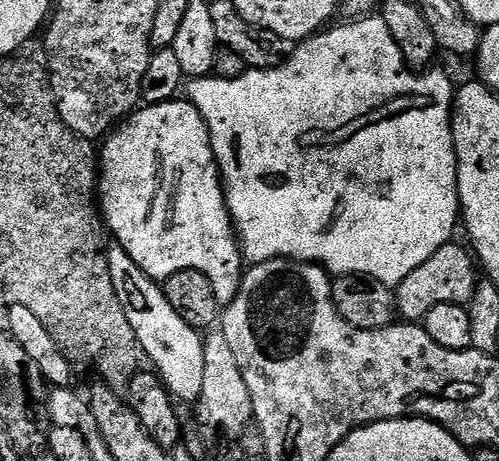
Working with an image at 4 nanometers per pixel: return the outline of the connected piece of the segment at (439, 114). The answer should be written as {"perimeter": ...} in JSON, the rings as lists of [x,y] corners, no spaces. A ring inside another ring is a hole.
{"perimeter":[[[369,16],[359,20],[348,20],[343,23],[345,26],[333,25],[331,28],[325,29],[323,32],[314,34],[310,38],[305,38],[303,42],[295,47],[296,50],[287,55],[280,65],[270,68],[269,70],[253,70],[245,69],[242,76],[238,76],[234,80],[226,80],[209,76],[206,78],[193,78],[187,83],[186,98],[194,104],[194,108],[198,108],[198,112],[202,116],[202,120],[206,120],[206,128],[210,132],[210,140],[214,148],[214,156],[216,163],[220,169],[220,177],[224,187],[224,199],[228,205],[228,211],[232,217],[232,224],[236,228],[236,233],[240,240],[240,253],[244,256],[245,263],[255,264],[258,262],[268,262],[271,258],[291,258],[297,262],[314,262],[318,266],[323,266],[332,276],[343,276],[345,274],[355,274],[366,278],[373,278],[382,284],[390,287],[397,287],[402,280],[406,280],[406,276],[410,276],[410,272],[414,272],[414,268],[418,268],[418,264],[426,264],[426,260],[430,260],[430,256],[434,256],[434,252],[438,252],[438,248],[442,248],[448,242],[453,241],[456,226],[458,230],[458,219],[461,217],[460,197],[458,196],[458,168],[456,167],[456,149],[454,148],[454,136],[452,135],[452,103],[454,101],[454,85],[448,79],[448,74],[444,70],[436,70],[437,68],[428,68],[423,72],[417,72],[415,69],[409,68],[404,63],[402,52],[398,52],[398,44],[394,44],[394,36],[390,36],[390,28],[384,23],[383,17]]]}

